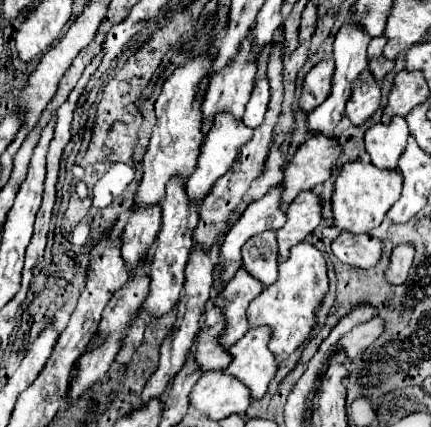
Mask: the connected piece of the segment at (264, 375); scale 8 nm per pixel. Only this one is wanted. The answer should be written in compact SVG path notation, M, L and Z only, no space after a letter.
M249 329L235 345L229 347L231 365L223 373L239 379L251 391L251 401L267 393L267 385L277 371L277 361L267 349L269 329Z

